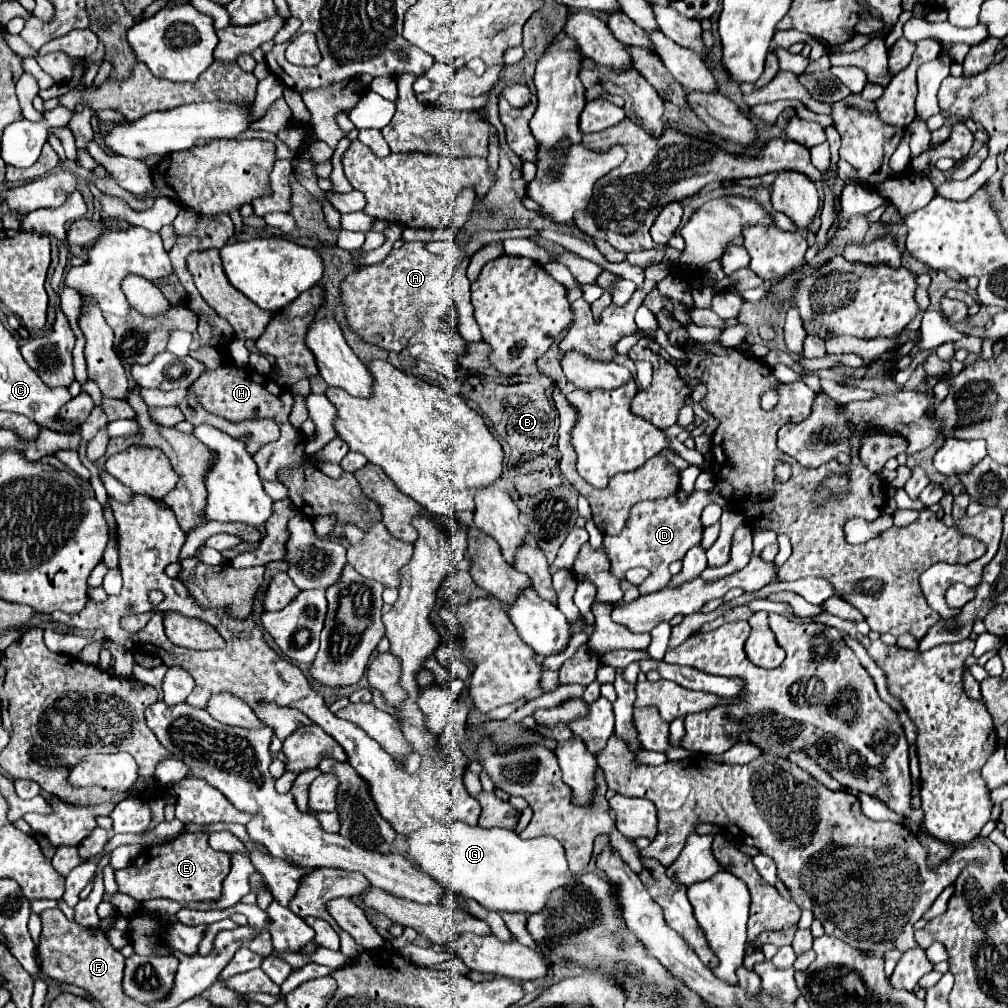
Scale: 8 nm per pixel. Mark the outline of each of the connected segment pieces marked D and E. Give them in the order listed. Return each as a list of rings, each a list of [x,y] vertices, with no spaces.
[[[719,482],[713,486],[711,492],[691,492],[689,500],[685,504],[679,504],[677,496],[669,496],[665,500],[657,500],[657,502],[639,502],[631,508],[631,518],[625,526],[625,530],[619,536],[605,536],[603,538],[603,546],[605,552],[611,560],[611,572],[617,578],[623,578],[627,570],[643,566],[647,568],[649,574],[649,594],[665,588],[667,582],[671,580],[671,572],[669,572],[669,564],[671,560],[679,560],[685,556],[685,552],[698,544],[703,538],[704,528],[701,526],[701,512],[705,506],[709,506],[711,502],[729,502],[731,500],[731,486],[727,486],[727,482]]]
[[[187,834],[165,846],[151,846],[123,870],[117,870],[119,892],[129,894],[137,902],[153,898],[169,898],[175,902],[201,902],[217,900],[221,896],[221,884],[229,874],[229,856],[209,846],[205,834]]]

